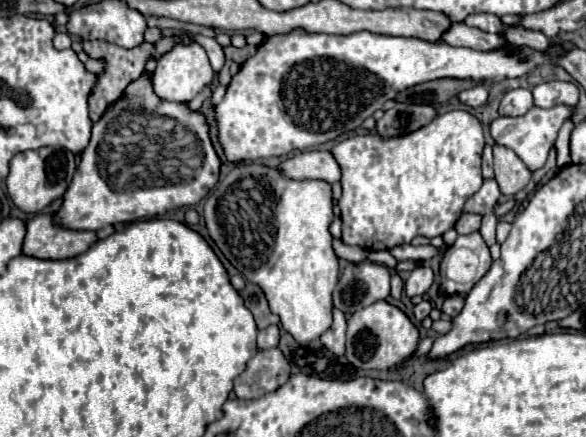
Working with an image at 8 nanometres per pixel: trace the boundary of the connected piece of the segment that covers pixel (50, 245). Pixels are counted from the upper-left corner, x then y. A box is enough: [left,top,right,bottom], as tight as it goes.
[23,214,95,260]

